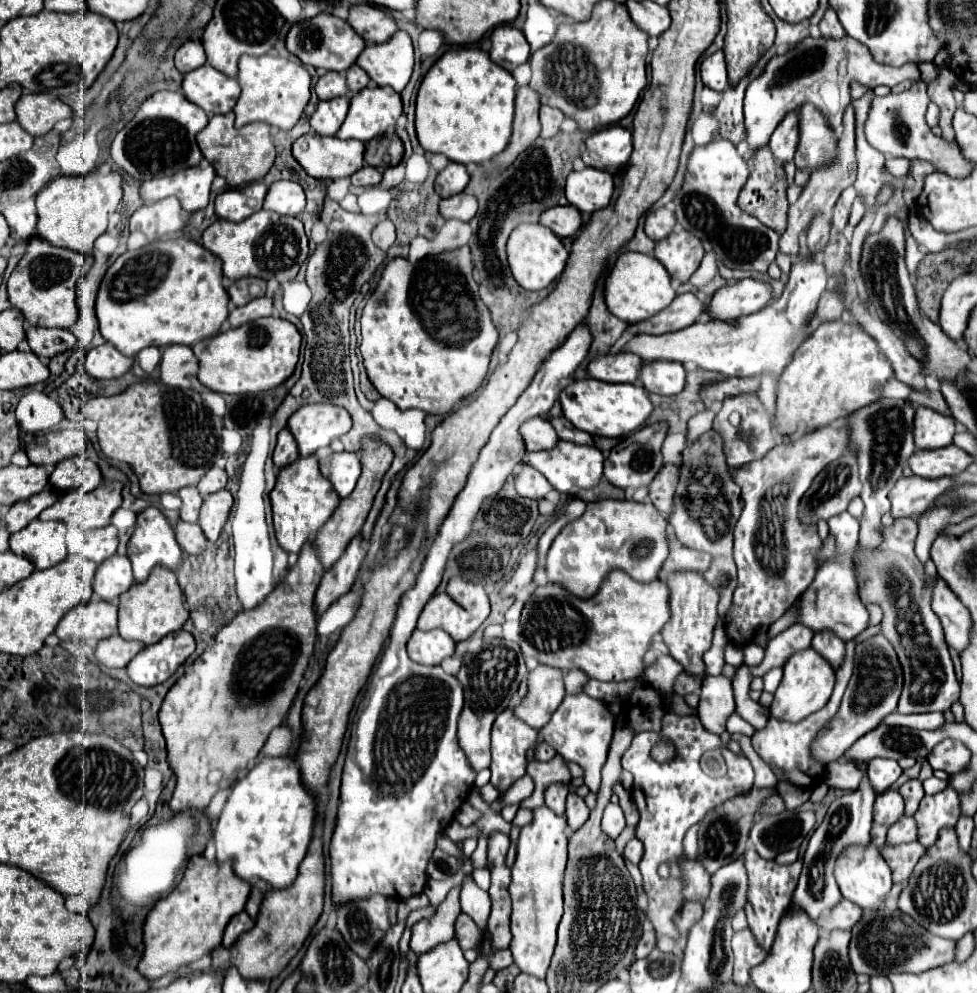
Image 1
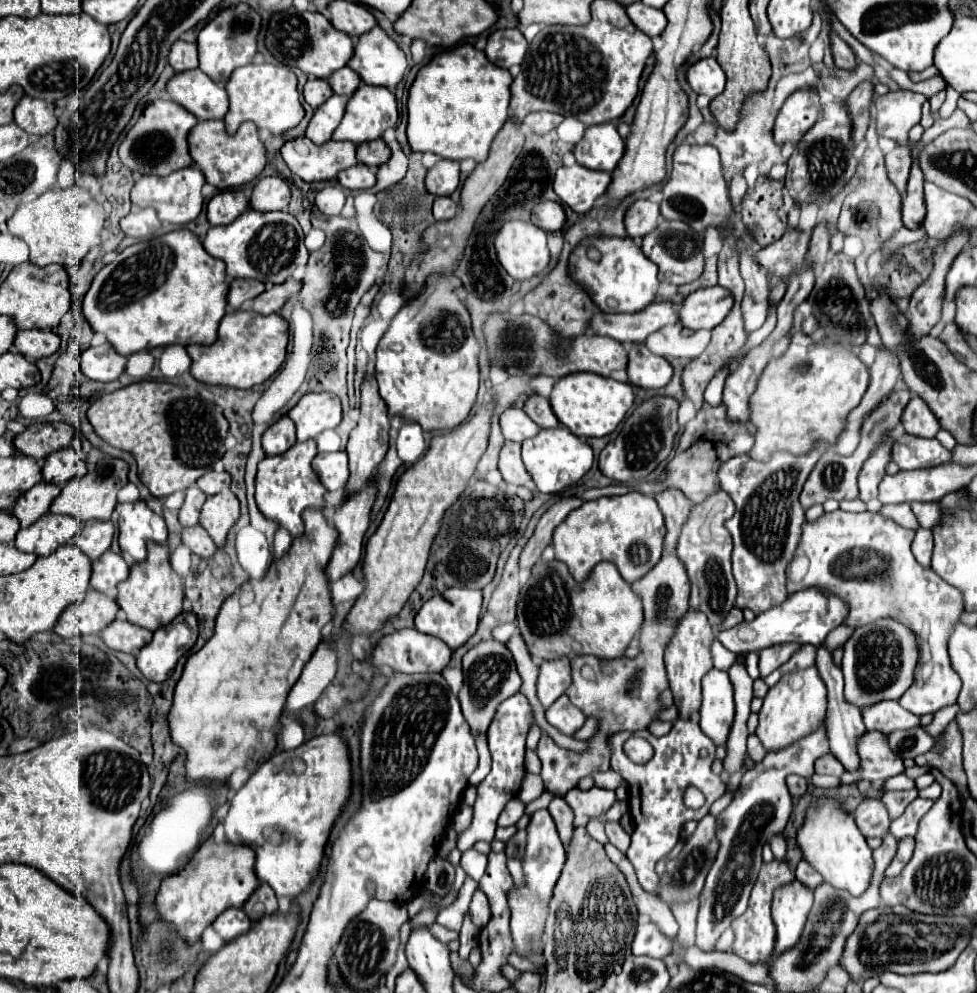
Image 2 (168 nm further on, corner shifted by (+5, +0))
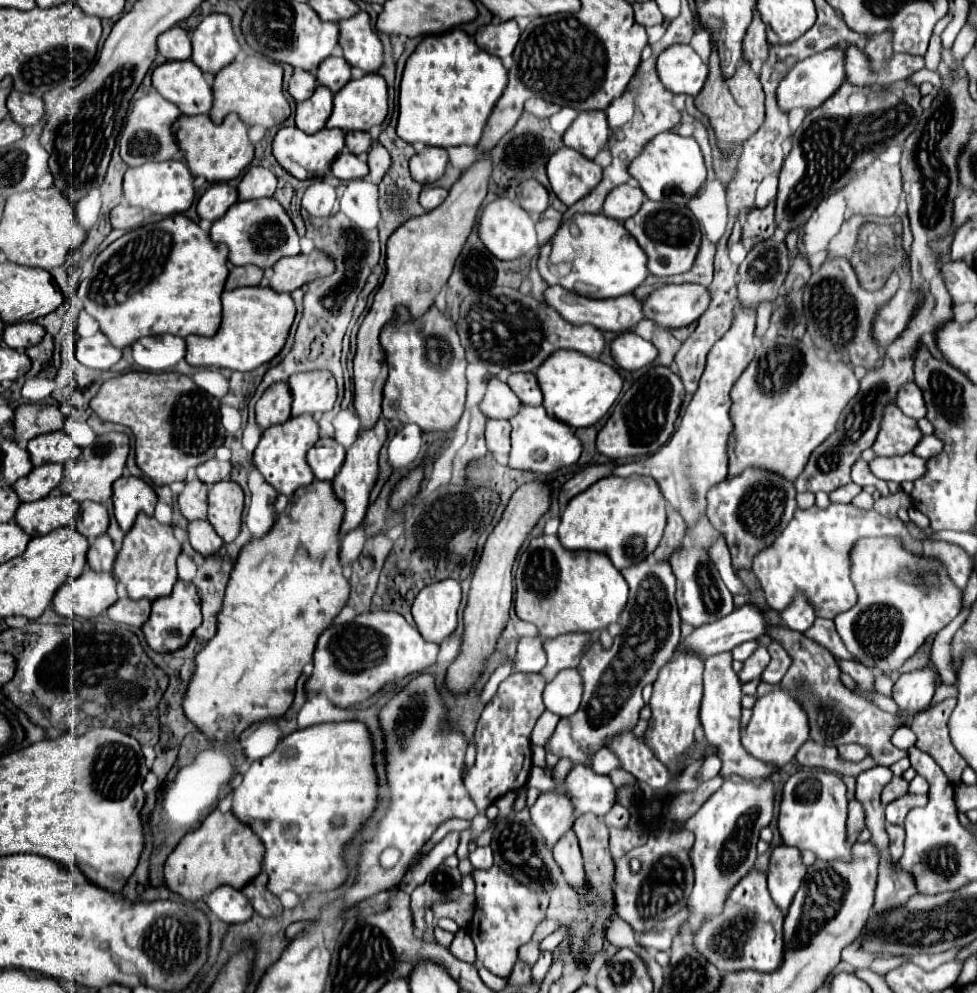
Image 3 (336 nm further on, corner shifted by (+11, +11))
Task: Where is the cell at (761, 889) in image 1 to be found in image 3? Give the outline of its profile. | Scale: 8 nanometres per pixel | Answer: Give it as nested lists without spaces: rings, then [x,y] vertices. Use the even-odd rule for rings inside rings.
[[[753,868],[735,886],[735,890],[731,890],[723,914],[703,922],[695,932],[693,942],[695,948],[723,972],[747,968],[757,972],[773,972],[783,960],[783,912],[767,894],[767,874]]]

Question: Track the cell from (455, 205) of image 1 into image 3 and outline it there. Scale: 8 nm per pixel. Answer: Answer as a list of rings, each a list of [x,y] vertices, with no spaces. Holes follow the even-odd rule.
[[[429,186],[429,188],[425,188],[425,190],[421,192],[419,202],[421,202],[421,206],[429,212],[429,210],[437,208],[445,198],[447,198],[447,190],[443,190],[443,188],[439,188],[439,186]]]

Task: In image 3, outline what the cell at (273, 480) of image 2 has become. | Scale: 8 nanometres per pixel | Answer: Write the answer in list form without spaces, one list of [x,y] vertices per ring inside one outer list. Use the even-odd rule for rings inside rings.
[[[311,414],[303,418],[289,418],[285,424],[267,428],[255,448],[255,466],[263,474],[265,482],[271,484],[279,494],[291,496],[297,488],[307,486],[315,480],[311,466],[307,464],[307,452],[319,438],[319,426]]]

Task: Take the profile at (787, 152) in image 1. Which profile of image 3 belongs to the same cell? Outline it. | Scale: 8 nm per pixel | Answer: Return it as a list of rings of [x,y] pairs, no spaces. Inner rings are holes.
[[[831,48],[821,54],[809,56],[801,60],[779,84],[777,88],[777,106],[783,112],[789,112],[793,108],[807,108],[813,110],[821,106],[845,80],[845,70],[843,70],[843,50],[841,48]]]

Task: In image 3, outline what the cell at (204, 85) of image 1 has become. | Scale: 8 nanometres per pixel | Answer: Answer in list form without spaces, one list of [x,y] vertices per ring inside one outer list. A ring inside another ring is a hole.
[[[193,60],[165,62],[153,70],[151,80],[153,88],[163,98],[177,104],[183,114],[209,114],[213,106],[213,90]]]

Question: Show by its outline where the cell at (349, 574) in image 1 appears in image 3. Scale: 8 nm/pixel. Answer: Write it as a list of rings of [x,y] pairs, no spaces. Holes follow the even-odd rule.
[[[377,422],[375,428],[361,432],[357,436],[357,440],[353,442],[353,446],[347,450],[343,468],[339,470],[339,474],[333,480],[333,492],[335,492],[337,500],[341,500],[343,506],[345,506],[341,536],[355,530],[365,518],[365,512],[367,512],[367,506],[369,506],[369,492],[379,478],[379,450],[381,450],[385,438],[387,438],[387,428],[385,428],[383,422]]]

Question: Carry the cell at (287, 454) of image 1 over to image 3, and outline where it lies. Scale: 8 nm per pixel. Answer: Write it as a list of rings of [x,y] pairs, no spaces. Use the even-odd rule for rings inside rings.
[[[273,384],[255,404],[255,420],[265,430],[267,426],[277,426],[287,422],[291,416],[291,392],[287,384]]]

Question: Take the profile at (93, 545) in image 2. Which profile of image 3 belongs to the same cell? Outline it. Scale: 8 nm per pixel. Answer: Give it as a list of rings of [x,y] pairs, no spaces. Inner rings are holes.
[[[97,502],[81,504],[81,514],[77,518],[77,530],[89,542],[93,542],[97,536],[105,534],[107,526],[109,526],[109,516],[107,516],[107,508],[103,504],[97,504]]]

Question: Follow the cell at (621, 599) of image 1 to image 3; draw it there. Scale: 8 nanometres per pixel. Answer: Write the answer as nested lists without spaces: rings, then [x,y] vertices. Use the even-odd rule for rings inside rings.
[[[557,536],[533,538],[515,572],[515,614],[537,626],[543,638],[569,632],[601,632],[617,622],[627,604],[629,586],[611,560],[599,552],[563,550]]]

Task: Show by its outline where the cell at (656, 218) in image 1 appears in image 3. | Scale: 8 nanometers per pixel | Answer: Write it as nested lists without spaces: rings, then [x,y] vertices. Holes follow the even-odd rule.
[[[629,184],[617,186],[607,196],[607,202],[603,206],[603,214],[613,220],[625,222],[627,218],[631,218],[635,214],[635,210],[641,208],[643,200],[645,200],[645,194],[641,188],[633,188]]]

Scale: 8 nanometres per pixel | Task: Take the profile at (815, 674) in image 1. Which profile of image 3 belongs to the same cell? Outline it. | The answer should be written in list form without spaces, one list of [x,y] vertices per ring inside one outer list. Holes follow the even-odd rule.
[[[773,686],[773,690],[761,698],[757,698],[753,706],[753,716],[749,720],[749,726],[743,732],[743,746],[745,750],[763,760],[773,762],[777,766],[785,766],[789,760],[795,758],[797,750],[803,746],[803,742],[809,738],[809,718],[803,706],[797,702],[795,696],[789,694],[789,690],[781,686]]]

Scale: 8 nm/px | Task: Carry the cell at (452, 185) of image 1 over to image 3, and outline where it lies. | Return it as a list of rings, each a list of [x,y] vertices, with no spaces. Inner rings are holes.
[[[425,148],[423,152],[415,154],[415,158],[411,158],[409,166],[411,166],[411,176],[421,182],[421,184],[435,184],[447,166],[447,150],[445,148]]]

